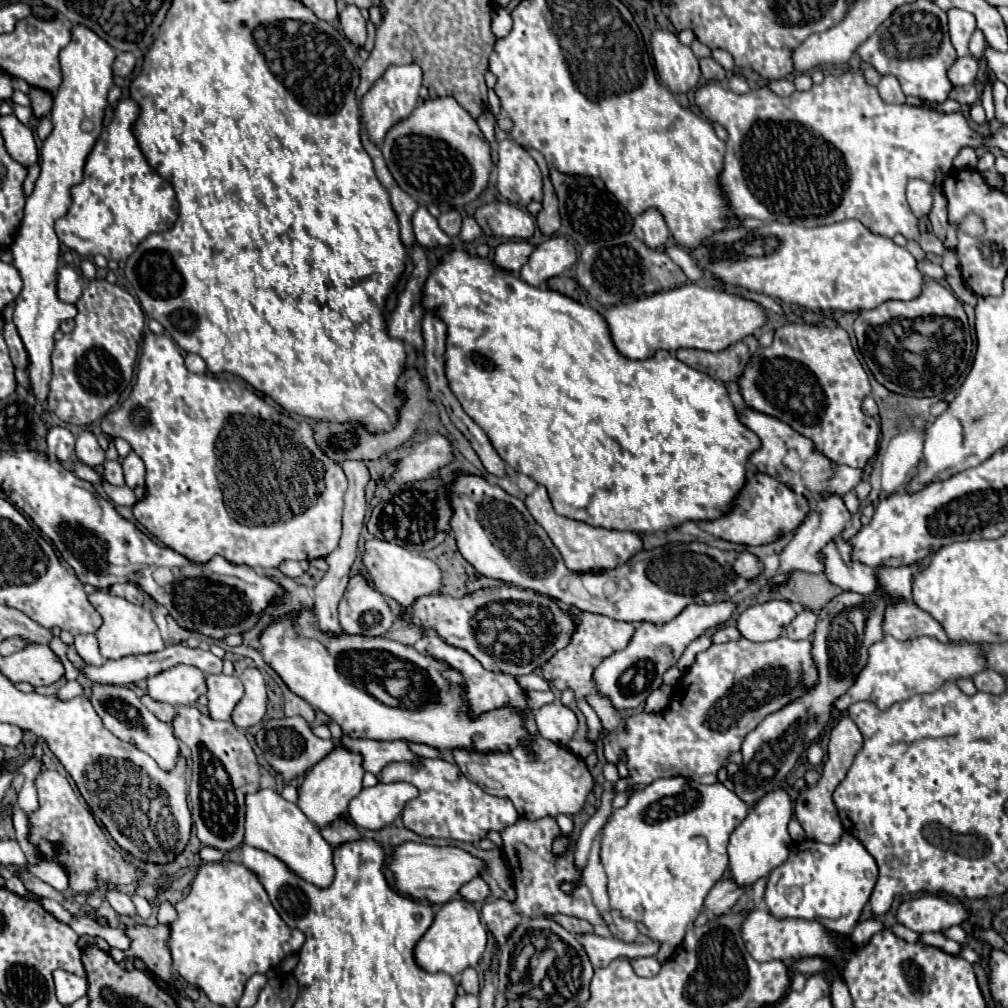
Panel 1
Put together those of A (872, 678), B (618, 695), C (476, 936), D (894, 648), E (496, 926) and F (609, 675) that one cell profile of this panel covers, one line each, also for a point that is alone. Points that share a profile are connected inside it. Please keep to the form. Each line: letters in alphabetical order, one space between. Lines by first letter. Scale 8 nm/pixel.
A D
B F
C
E

